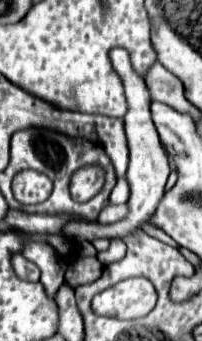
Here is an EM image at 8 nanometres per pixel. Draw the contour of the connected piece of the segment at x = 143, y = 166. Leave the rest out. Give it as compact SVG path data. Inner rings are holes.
M111 48L111 62L113 62L113 68L115 72L119 74L119 78L123 80L123 88L125 88L125 96L127 96L127 114L125 114L125 132L127 132L127 142L129 142L129 152L131 152L131 158L129 158L129 168L127 168L127 180L129 180L129 186L131 186L131 198L129 198L129 216L121 222L115 222L115 224L99 224L99 222L93 222L93 224L85 224L85 222L67 222L63 226L63 232L67 232L67 236L71 236L71 240L95 240L95 238L117 238L117 236L123 236L123 234L129 234L133 232L135 228L141 228L143 222L149 222L149 216L155 212L159 200L163 198L163 188L165 188L165 182L167 182L167 176L171 172L169 168L169 158L159 142L159 136L157 136L157 130L155 130L155 124L151 120L151 112L149 112L149 104L151 104L151 96L149 96L149 90L143 82L143 78L133 70L131 66L131 58L129 58L129 52L125 48Z

